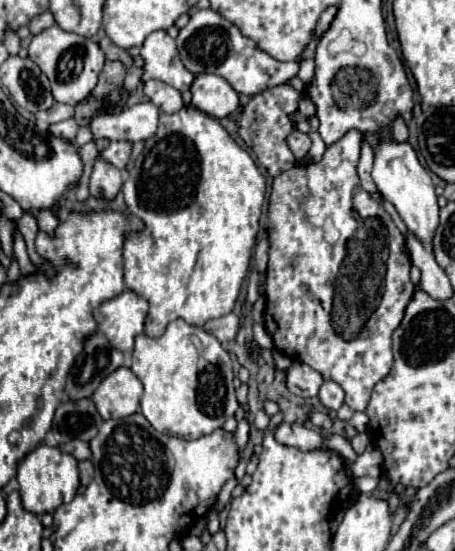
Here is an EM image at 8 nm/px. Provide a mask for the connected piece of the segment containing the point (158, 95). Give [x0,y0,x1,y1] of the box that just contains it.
[143,79,183,113]

